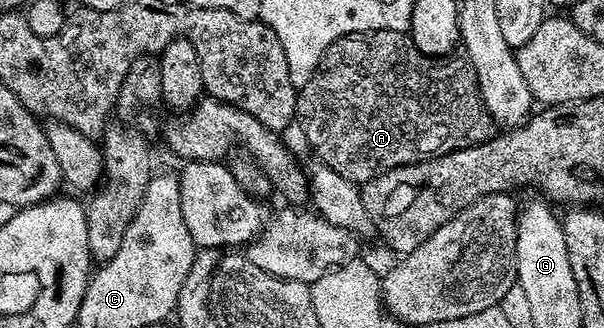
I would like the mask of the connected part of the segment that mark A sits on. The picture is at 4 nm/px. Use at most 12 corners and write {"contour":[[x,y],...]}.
{"contour":[[349,33],[297,90],[315,158],[365,183],[495,136],[469,60]]}

